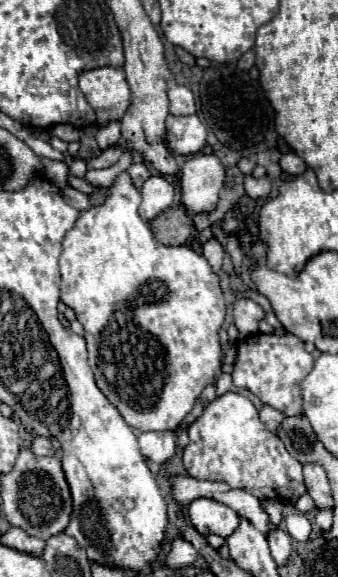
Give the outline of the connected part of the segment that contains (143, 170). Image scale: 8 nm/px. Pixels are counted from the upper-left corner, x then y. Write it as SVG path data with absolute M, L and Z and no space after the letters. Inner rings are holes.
M134 163L134 165L128 169L128 173L132 175L132 179L134 179L134 183L136 183L138 189L140 189L142 183L152 175L152 171L150 171L150 167L148 167L146 163Z

